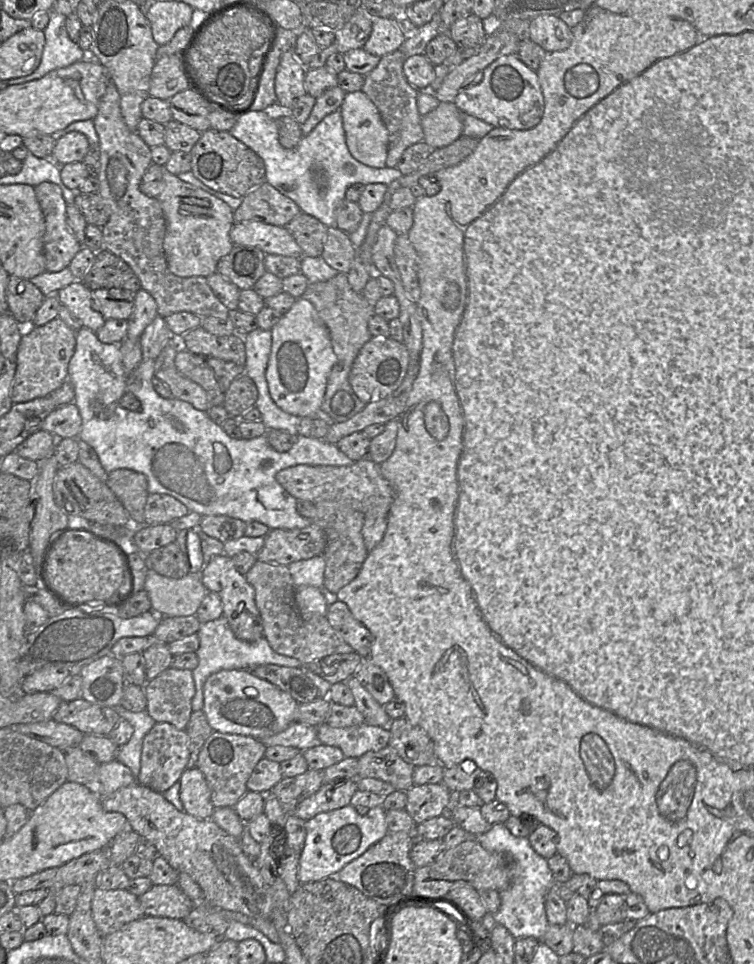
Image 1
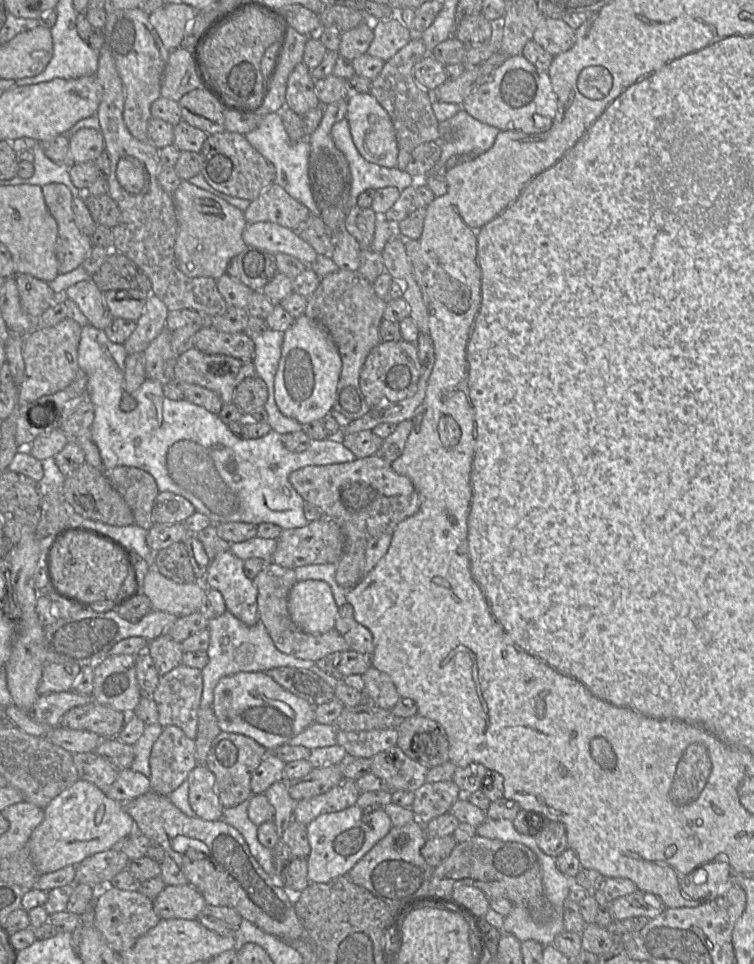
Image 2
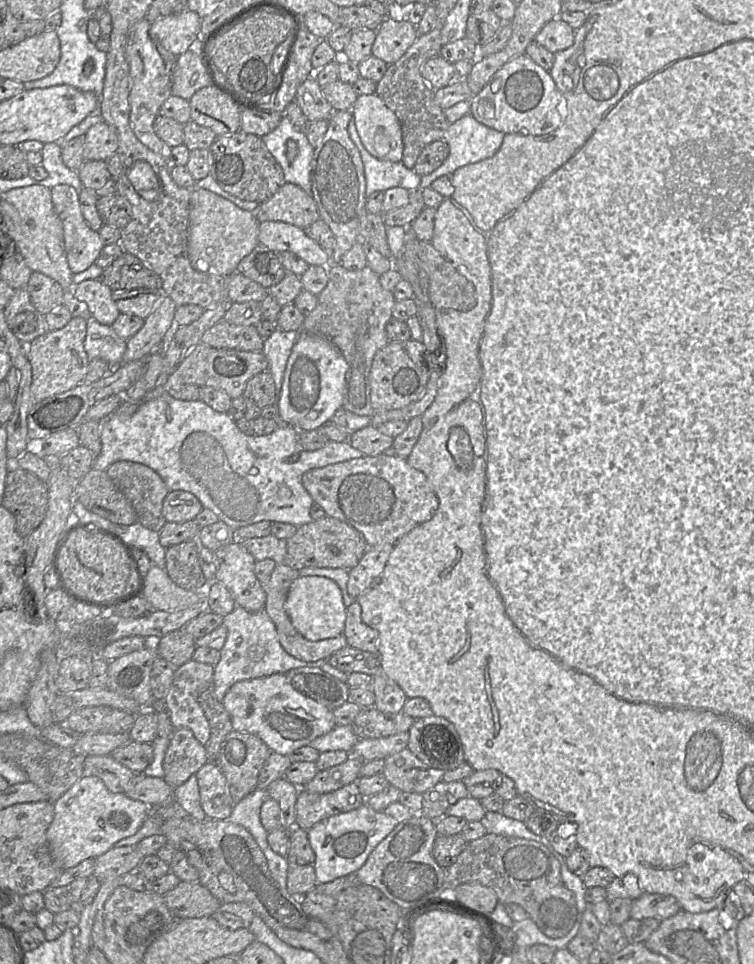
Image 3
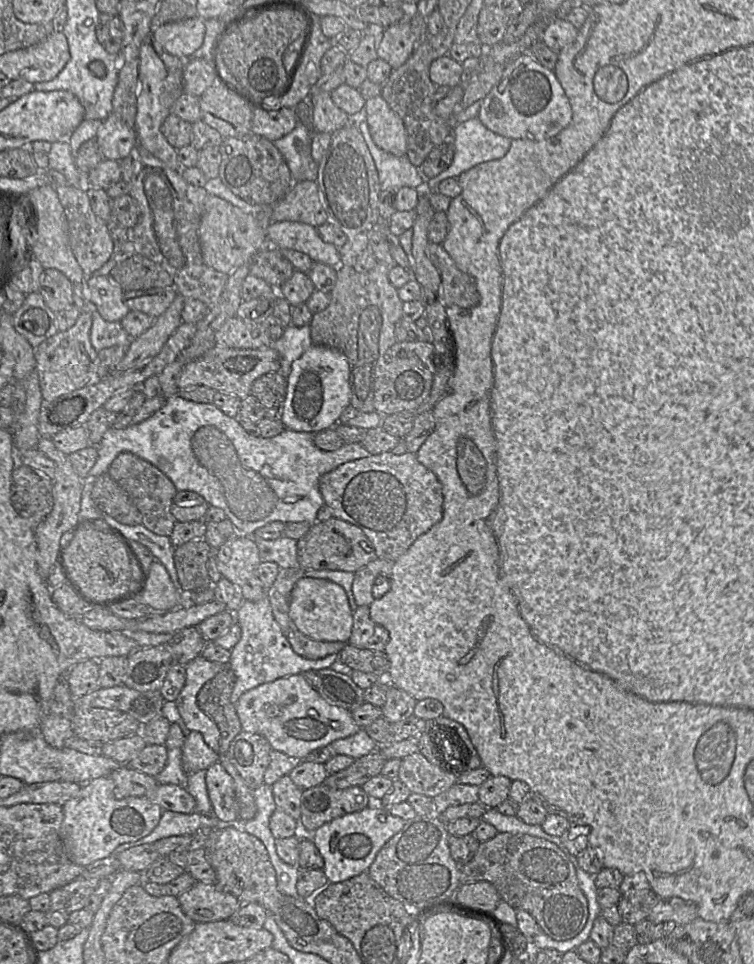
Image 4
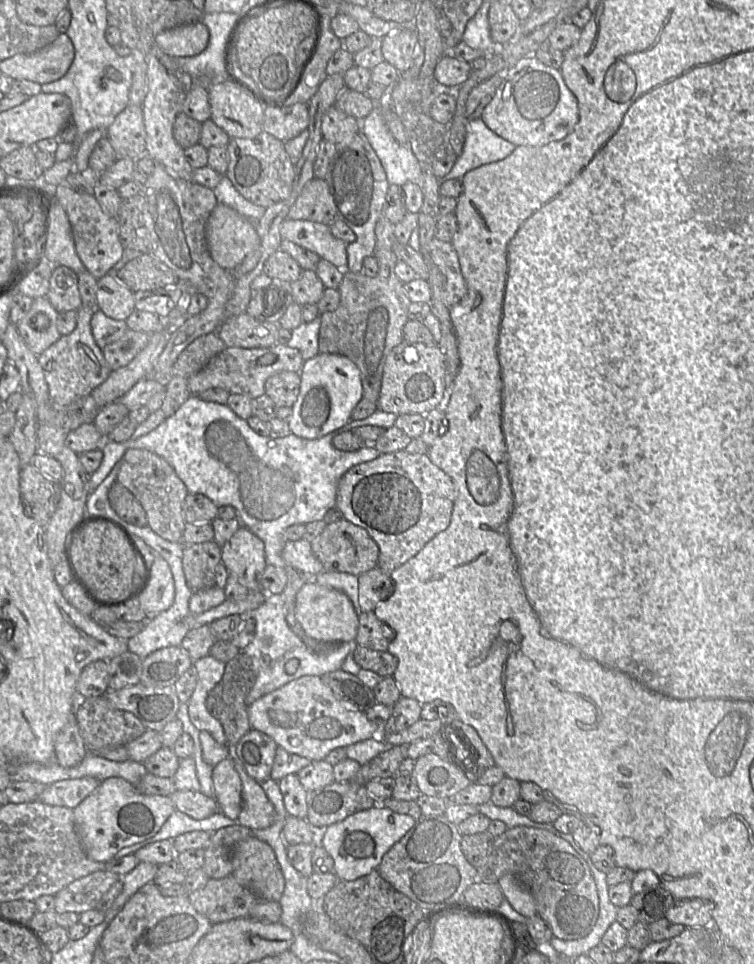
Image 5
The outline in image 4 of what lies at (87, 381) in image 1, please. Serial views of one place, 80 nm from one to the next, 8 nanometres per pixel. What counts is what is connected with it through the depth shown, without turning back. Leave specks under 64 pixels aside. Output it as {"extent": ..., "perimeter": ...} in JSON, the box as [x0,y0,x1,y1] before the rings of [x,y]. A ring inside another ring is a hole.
{"extent":[87,311,371,536],"perimeter":[[[96,311],[92,313],[90,341],[93,348],[99,352],[113,346],[128,346],[131,338],[120,322],[108,322]],[[289,325],[284,328],[282,336],[268,345],[280,355],[281,366],[277,372],[287,379],[293,361],[297,360],[312,345],[309,325],[301,327]],[[173,396],[165,401],[164,406],[154,413],[151,417],[144,420],[138,424],[132,424],[125,429],[115,429],[110,427],[103,435],[100,444],[98,445],[98,458],[91,469],[87,479],[95,479],[96,477],[106,473],[111,465],[111,463],[124,452],[130,452],[139,458],[146,460],[160,471],[162,471],[174,484],[177,491],[191,491],[202,496],[210,506],[221,508],[227,519],[229,519],[234,525],[235,529],[239,534],[246,536],[254,536],[255,531],[258,528],[263,527],[264,525],[271,522],[282,522],[282,523],[291,523],[291,522],[307,522],[313,525],[317,521],[317,512],[318,510],[325,505],[324,499],[319,490],[319,479],[322,475],[336,469],[338,466],[345,464],[350,461],[362,459],[369,457],[371,454],[360,444],[345,443],[342,447],[335,451],[323,451],[318,449],[314,445],[314,434],[307,432],[296,432],[290,429],[285,428],[285,430],[274,437],[263,438],[261,436],[252,436],[246,432],[239,421],[236,418],[232,418],[224,414],[220,409],[218,409],[213,403],[197,403],[189,400],[182,399],[179,396]]]}

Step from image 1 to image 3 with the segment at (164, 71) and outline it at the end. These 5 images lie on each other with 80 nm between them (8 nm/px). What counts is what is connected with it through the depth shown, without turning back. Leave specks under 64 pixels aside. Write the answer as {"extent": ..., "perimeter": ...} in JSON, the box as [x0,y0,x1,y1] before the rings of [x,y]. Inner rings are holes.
{"extent":[172,50,210,100],"perimeter":[[[191,50],[177,56],[172,77],[172,96],[189,100],[198,90],[210,86],[198,54]]]}

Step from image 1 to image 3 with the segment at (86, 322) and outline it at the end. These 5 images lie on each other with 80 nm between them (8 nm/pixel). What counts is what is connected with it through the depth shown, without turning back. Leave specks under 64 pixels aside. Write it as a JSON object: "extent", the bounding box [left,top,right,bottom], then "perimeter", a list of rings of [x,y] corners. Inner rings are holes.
{"extent":[73,279,120,326],"perimeter":[[[99,279],[83,281],[73,288],[75,297],[85,302],[89,314],[102,325],[111,326],[120,316],[112,300],[112,290]]]}

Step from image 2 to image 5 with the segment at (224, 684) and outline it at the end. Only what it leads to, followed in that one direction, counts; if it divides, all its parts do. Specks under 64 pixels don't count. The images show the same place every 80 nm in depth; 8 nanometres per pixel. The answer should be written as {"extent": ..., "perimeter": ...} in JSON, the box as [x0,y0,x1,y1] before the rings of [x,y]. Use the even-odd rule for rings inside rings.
{"extent":[248,676,382,760],"perimeter":[[[302,676],[281,688],[258,698],[248,707],[248,717],[251,729],[258,730],[270,736],[278,747],[287,752],[310,759],[325,760],[326,756],[338,748],[379,737],[382,727],[371,722],[365,712],[353,711],[344,707],[333,695],[319,676]]]}

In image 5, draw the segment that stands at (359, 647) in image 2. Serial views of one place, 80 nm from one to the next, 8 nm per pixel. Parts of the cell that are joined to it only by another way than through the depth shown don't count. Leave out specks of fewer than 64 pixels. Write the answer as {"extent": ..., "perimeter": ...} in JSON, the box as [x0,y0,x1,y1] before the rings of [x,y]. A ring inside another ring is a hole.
{"extent":[355,611,395,651],"perimeter":[[[373,611],[359,614],[359,625],[355,643],[377,651],[387,651],[395,637],[394,630],[379,620]]]}

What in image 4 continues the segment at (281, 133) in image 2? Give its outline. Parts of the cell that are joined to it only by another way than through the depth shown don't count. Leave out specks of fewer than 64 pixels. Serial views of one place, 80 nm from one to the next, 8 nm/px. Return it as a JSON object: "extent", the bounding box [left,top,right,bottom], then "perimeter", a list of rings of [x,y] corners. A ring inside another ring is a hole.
{"extent":[273,123,317,182],"perimeter":[[[298,123],[292,132],[273,141],[283,155],[294,181],[317,182],[317,166],[311,153],[311,128]]]}

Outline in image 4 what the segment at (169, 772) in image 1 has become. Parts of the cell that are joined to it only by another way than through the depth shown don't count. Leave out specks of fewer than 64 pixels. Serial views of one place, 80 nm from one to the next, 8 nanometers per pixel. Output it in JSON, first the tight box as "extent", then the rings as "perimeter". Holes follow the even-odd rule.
{"extent":[181,731,220,775],"perimeter":[[[190,731],[185,736],[181,754],[182,768],[188,775],[206,770],[220,759],[220,754],[210,748],[197,731]]]}

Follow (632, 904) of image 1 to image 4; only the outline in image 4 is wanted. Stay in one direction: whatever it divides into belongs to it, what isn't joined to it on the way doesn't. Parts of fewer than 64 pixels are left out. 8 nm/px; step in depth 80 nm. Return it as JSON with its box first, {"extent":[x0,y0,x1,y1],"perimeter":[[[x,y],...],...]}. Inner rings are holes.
{"extent":[645,897,698,925],"perimeter":[[[671,897],[660,899],[645,920],[654,923],[674,922],[677,925],[685,925],[692,922],[697,917],[698,913],[695,904],[679,897]]]}

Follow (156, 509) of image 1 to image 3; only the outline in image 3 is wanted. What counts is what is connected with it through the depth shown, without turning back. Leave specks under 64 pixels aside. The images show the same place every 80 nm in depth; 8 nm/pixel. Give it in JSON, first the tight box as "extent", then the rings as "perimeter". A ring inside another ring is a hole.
{"extent":[162,491,203,523],"perimeter":[[[170,491],[163,501],[162,514],[166,522],[182,523],[194,518],[202,511],[203,506],[190,492]]]}

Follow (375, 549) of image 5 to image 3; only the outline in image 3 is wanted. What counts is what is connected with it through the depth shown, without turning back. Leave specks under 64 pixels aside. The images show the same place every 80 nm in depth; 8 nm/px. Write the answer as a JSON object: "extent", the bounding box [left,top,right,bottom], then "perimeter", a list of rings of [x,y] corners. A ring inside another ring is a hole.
{"extent":[284,516,368,570],"perimeter":[[[329,516],[298,527],[296,533],[286,541],[287,554],[284,564],[296,570],[307,567],[350,570],[359,563],[368,549],[360,532],[345,522]]]}

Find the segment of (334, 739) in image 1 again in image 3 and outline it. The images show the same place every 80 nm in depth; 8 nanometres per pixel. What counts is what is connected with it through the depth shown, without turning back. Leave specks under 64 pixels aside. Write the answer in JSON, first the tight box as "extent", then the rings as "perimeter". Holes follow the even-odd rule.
{"extent":[350,732,408,762],"perimeter":[[[408,732],[383,738],[359,739],[350,754],[364,762],[385,760],[387,757],[407,749],[408,741]]]}

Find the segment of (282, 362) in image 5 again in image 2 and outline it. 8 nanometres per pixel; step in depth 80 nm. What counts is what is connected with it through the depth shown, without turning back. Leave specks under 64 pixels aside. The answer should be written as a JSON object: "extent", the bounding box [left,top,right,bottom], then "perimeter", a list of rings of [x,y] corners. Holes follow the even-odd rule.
{"extent":[174,347,256,404],"perimeter":[[[194,347],[186,348],[176,357],[174,379],[177,383],[184,382],[205,387],[215,392],[224,404],[231,403],[236,387],[245,378],[256,374],[252,360],[241,360],[227,355],[210,355]]]}

